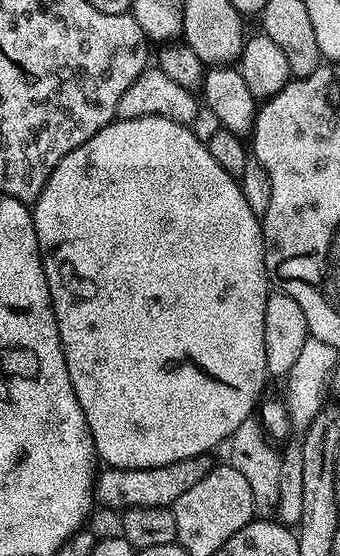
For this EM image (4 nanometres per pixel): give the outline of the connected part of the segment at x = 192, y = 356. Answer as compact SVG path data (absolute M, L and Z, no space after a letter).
M157 116L138 118L137 120L120 118L110 122L105 128L101 128L101 132L97 132L97 136L85 140L85 144L81 144L81 148L73 148L73 152L69 152L69 156L65 156L65 160L61 160L61 164L57 164L57 168L53 168L45 188L41 188L41 196L33 204L39 252L43 255L43 271L45 272L45 280L49 284L53 312L61 336L61 345L63 345L65 352L65 364L69 368L69 380L73 384L73 392L77 392L77 404L81 404L81 412L85 412L85 420L89 424L89 432L93 436L96 455L102 461L104 458L108 467L117 470L161 468L165 464L177 464L177 460L189 460L189 456L211 454L214 451L214 446L219 446L222 442L223 446L230 439L234 430L240 427L241 422L256 413L257 403L255 404L255 401L262 396L263 385L269 380L264 339L265 304L269 293L269 279L265 268L265 256L263 255L261 218L257 210L255 214L250 200L243 195L243 190L239 185L240 183L236 178L229 176L229 172L225 172L225 168L221 168L221 164L217 164L217 160L213 160L206 142L197 140L197 136L193 136L190 126L182 126L168 118L158 118Z

